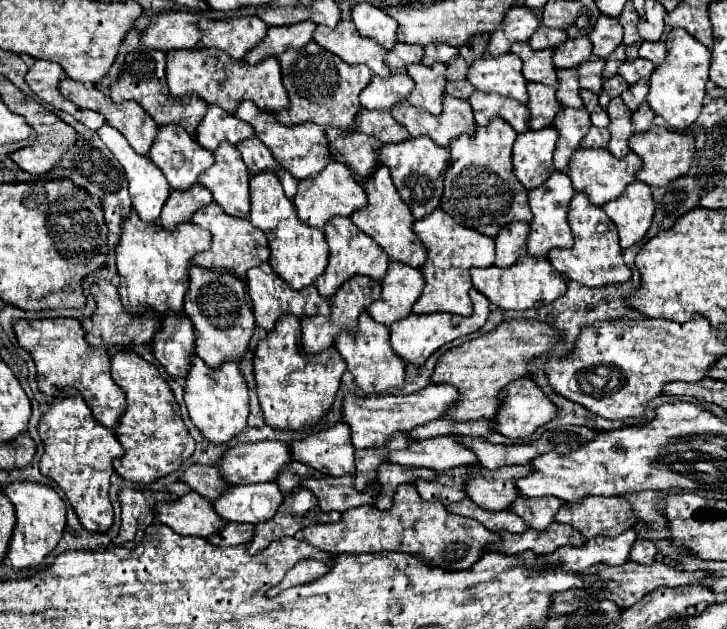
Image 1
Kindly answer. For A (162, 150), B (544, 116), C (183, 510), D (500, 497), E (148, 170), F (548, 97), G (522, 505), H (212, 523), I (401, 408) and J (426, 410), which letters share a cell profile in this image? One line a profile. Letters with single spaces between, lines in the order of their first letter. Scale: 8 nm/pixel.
A
B F
C H
D
E
G
I J

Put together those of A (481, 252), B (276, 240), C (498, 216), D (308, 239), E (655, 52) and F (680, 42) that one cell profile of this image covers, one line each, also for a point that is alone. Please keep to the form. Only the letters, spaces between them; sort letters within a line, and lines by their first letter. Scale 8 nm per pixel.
A
B D
C
E
F

